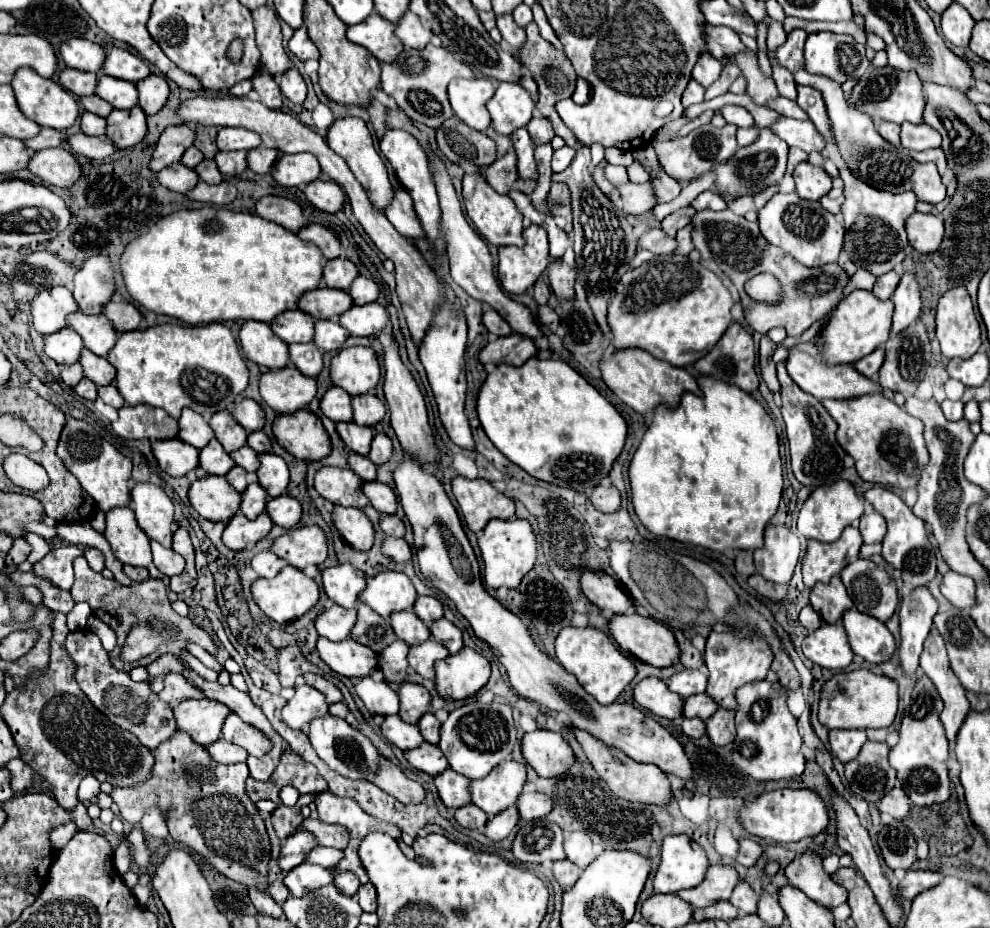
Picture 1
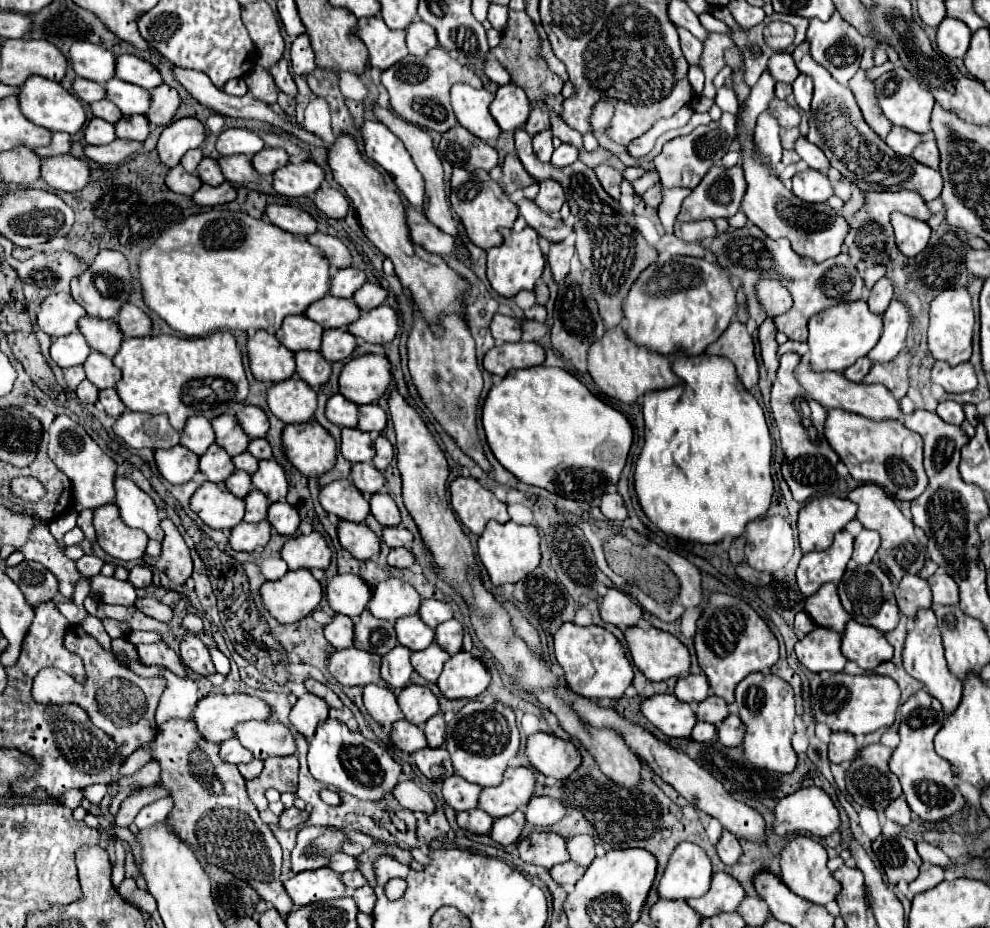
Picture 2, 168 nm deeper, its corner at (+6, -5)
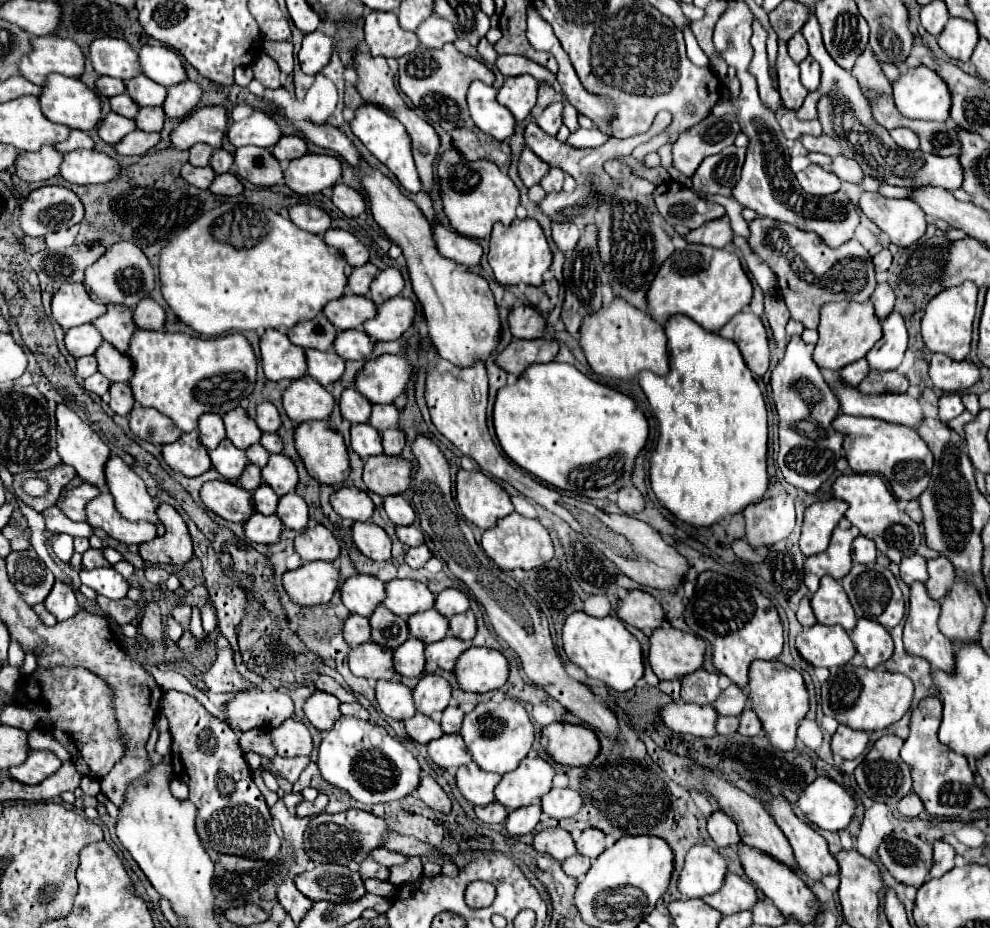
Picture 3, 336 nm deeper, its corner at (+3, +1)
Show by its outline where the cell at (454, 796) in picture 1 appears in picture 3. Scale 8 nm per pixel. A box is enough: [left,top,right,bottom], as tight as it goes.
[457,761,501,805]

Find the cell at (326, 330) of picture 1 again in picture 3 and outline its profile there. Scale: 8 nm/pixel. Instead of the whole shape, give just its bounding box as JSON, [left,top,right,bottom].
[335,329,375,361]

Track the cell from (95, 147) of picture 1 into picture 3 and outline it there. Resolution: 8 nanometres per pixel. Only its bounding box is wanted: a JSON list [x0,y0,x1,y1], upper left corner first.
[115,131,161,155]

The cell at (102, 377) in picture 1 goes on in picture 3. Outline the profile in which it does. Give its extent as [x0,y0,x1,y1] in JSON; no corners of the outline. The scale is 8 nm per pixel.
[95,343,133,381]

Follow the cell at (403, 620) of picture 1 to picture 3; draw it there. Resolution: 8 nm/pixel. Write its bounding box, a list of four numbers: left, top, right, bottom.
[407,609,449,645]

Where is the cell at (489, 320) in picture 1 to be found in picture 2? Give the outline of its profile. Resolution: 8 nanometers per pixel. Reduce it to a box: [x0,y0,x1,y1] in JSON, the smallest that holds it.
[490,313,522,343]

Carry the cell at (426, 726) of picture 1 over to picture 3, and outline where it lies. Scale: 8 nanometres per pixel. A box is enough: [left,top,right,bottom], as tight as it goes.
[441,707,465,733]

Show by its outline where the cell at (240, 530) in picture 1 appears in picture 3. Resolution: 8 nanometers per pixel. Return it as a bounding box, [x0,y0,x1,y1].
[245,513,283,543]

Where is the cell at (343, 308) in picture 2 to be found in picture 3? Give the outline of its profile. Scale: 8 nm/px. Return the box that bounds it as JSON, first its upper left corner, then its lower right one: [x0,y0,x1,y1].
[325,295,377,329]

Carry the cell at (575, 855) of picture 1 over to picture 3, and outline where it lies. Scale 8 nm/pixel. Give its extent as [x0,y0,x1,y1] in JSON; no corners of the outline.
[577,829,605,859]

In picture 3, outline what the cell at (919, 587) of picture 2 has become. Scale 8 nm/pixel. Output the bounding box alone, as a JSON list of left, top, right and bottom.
[901,555,929,585]

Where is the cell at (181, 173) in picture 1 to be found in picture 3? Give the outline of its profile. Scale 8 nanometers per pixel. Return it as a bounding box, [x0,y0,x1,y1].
[181,165,215,189]

